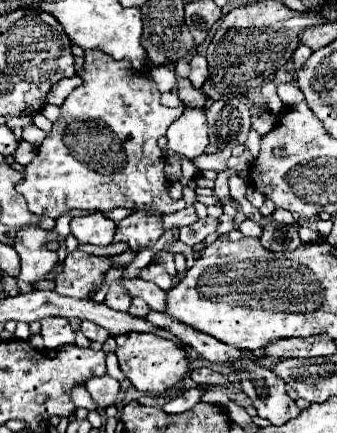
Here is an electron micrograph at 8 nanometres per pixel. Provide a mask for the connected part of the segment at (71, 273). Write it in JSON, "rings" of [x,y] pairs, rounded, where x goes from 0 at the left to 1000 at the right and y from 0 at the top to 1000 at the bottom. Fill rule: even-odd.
{"rings":[[[205,582],[187,600],[187,624],[163,642],[169,674],[193,684],[270,688],[300,665],[300,642],[335,610],[312,591],[270,591],[252,582]]]}

